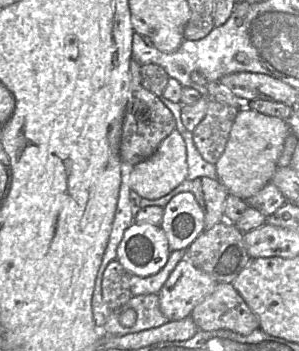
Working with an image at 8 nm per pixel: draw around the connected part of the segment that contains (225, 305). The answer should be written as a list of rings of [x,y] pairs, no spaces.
[[[219,282],[203,301],[194,307],[191,318],[199,330],[230,330],[249,335],[259,328],[256,315],[230,283]]]

